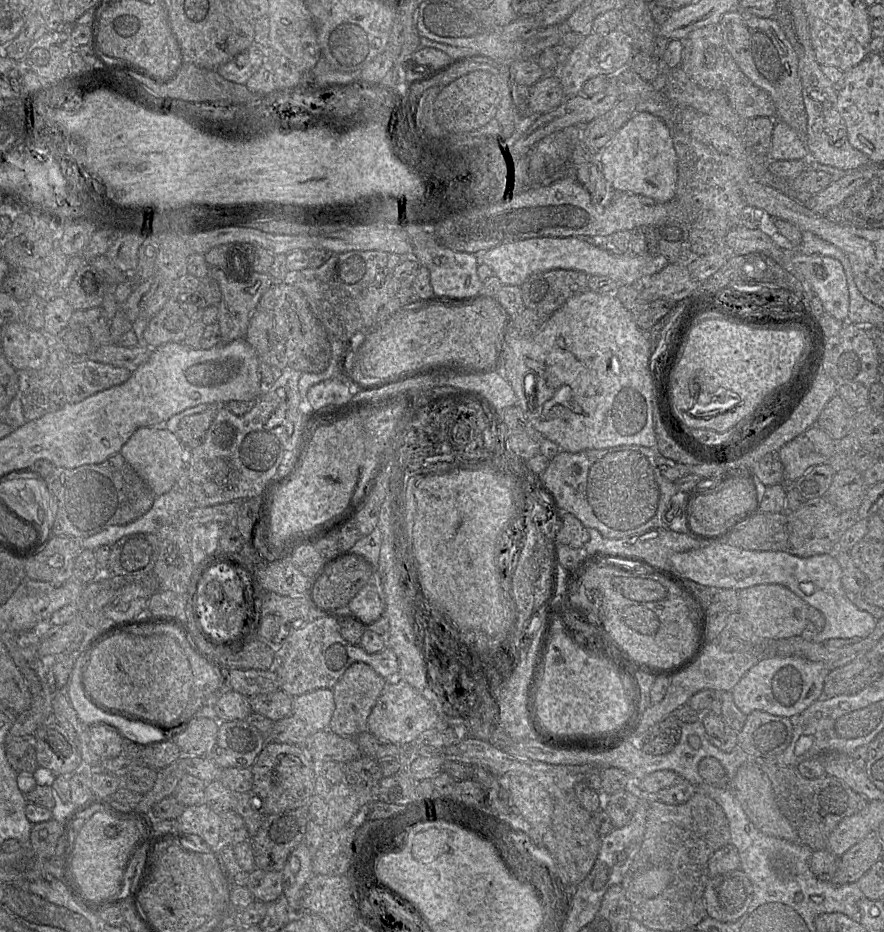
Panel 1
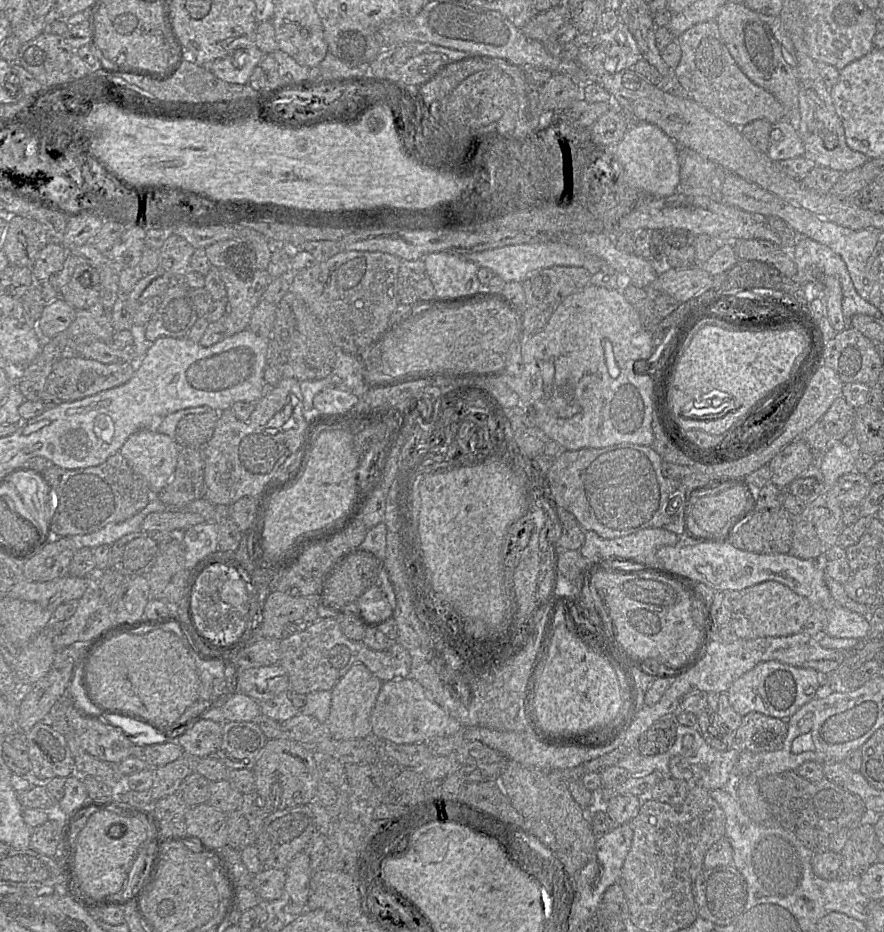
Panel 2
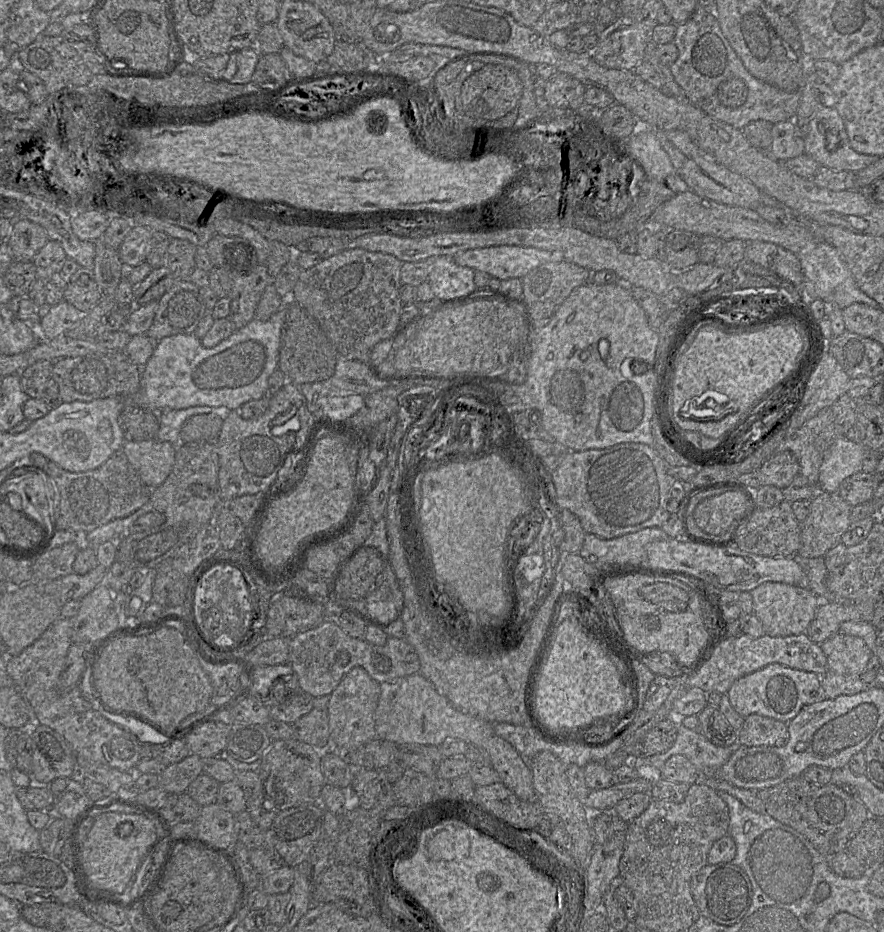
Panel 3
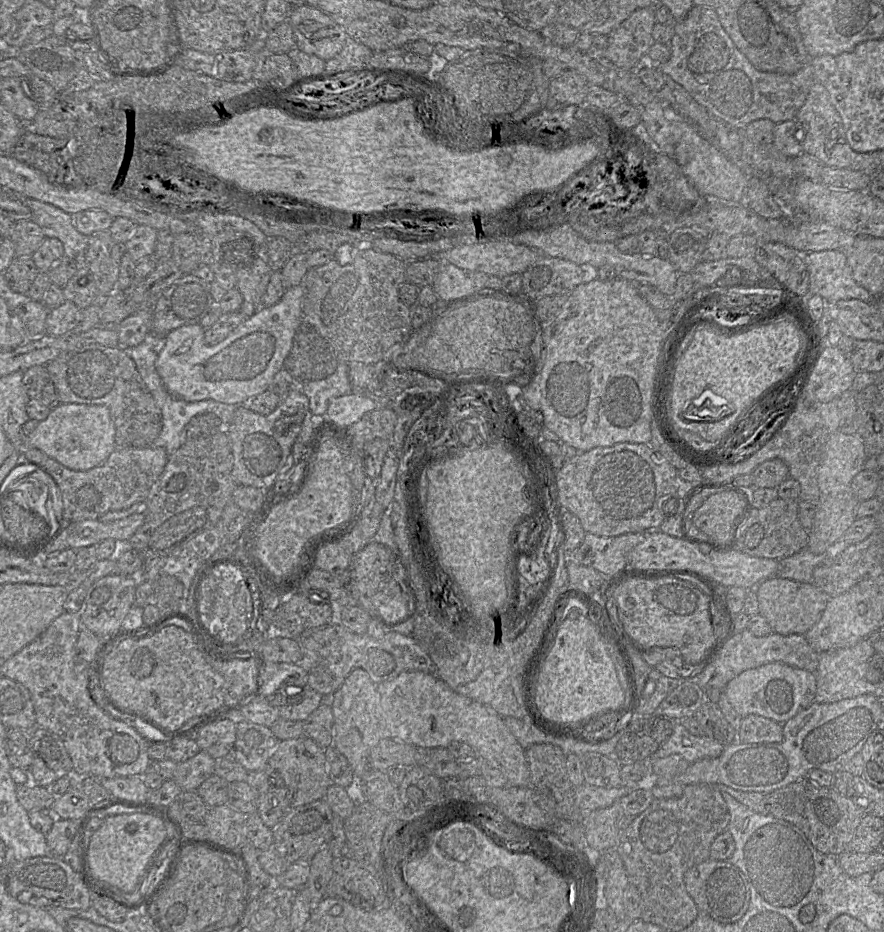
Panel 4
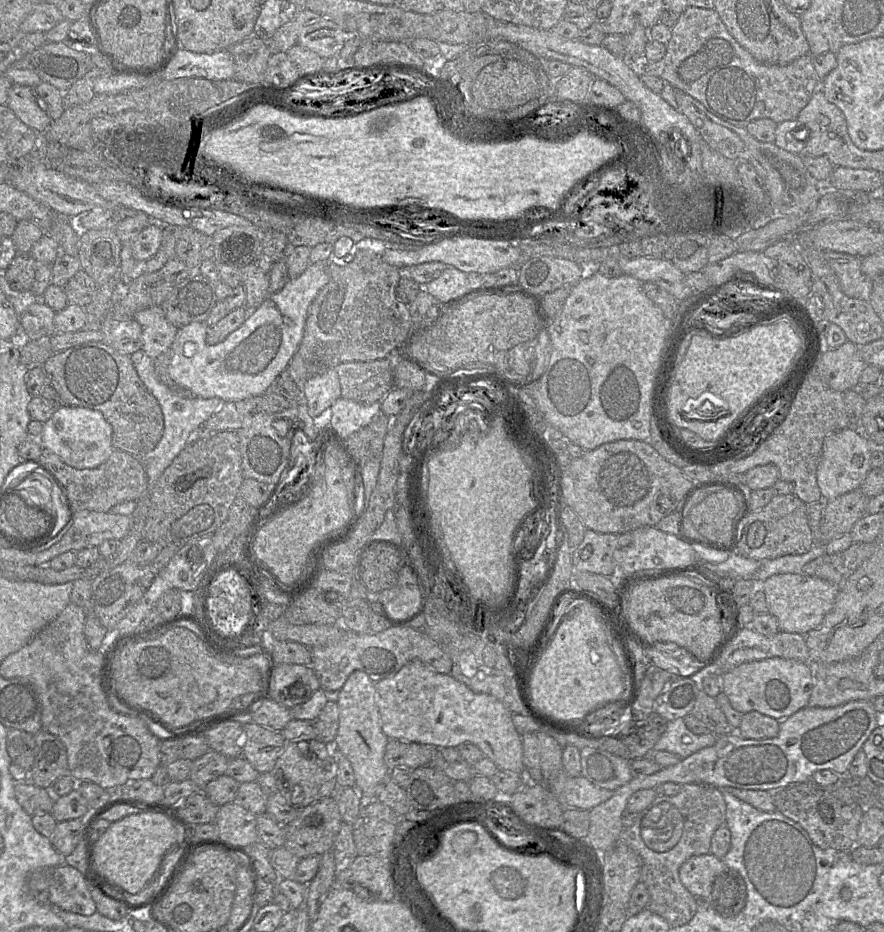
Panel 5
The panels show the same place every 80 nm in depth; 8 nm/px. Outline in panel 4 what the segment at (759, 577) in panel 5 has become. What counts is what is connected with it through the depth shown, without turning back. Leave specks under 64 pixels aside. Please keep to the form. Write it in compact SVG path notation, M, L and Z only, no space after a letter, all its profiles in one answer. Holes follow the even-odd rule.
M803 549L792 556L779 560L776 576L803 583L813 583L813 571L818 565L829 561L824 554L813 554Z

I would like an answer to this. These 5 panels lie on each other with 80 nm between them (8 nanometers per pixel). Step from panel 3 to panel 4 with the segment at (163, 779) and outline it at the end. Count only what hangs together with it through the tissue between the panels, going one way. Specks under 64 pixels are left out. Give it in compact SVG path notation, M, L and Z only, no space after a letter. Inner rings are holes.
M200 751L192 758L179 763L174 777L166 780L174 780L182 791L196 791L206 779L214 774L215 762L216 760L207 752Z

